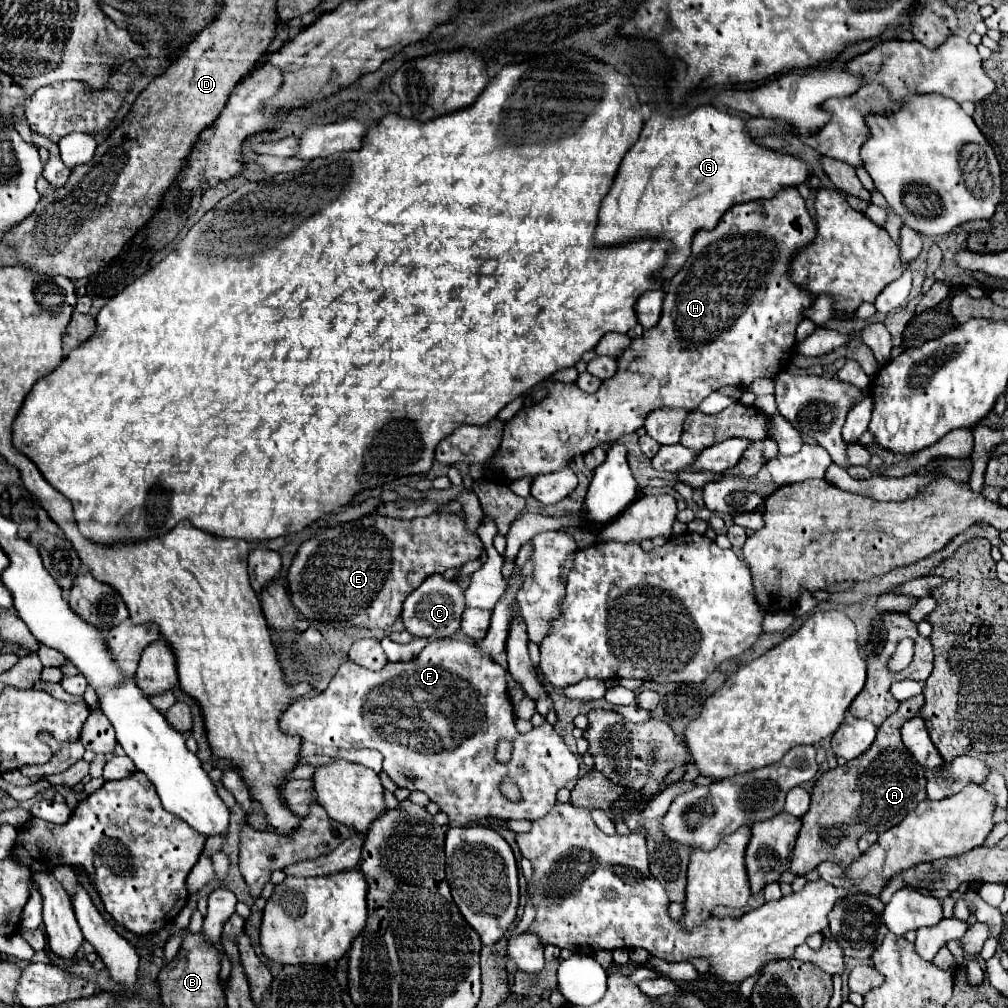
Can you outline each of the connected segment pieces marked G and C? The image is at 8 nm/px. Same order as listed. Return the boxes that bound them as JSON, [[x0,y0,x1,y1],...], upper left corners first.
[[595,105,807,283],[401,575,465,637]]

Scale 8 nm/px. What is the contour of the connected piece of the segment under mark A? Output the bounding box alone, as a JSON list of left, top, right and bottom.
[791,695,927,875]

